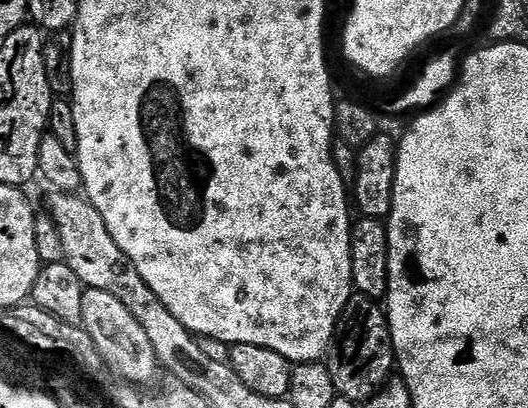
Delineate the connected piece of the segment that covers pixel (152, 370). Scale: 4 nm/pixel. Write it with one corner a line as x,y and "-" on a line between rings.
86,288
81,326
88,337
92,337
105,370
119,375
122,378
119,380
139,385
138,383
150,383
160,375
160,364
152,349
152,341
148,341
148,333
144,333
140,321
136,321
136,317
132,317
132,313
128,313
128,309
124,309
124,305
112,297
112,293
104,293
104,289

